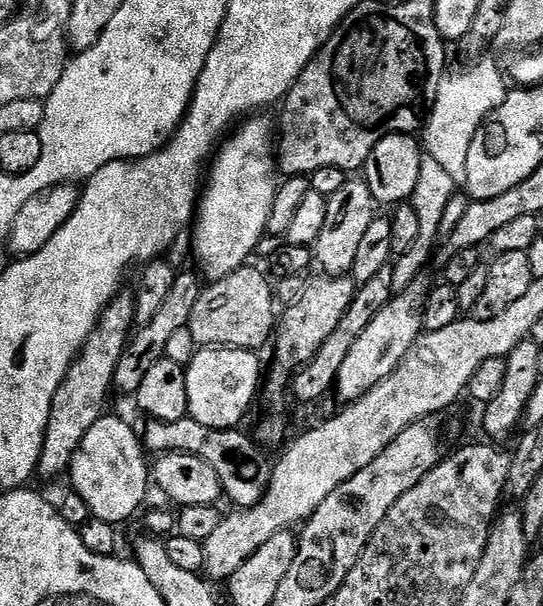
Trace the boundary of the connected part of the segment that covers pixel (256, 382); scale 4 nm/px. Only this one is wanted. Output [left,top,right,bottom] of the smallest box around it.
[187,347,261,429]

